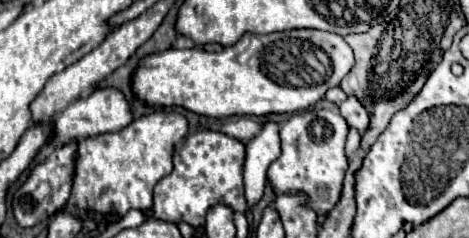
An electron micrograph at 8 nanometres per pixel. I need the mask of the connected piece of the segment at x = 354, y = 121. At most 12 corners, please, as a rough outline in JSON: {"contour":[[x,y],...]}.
{"contour":[[354,96],[342,102],[340,114],[360,134],[370,116]]}

